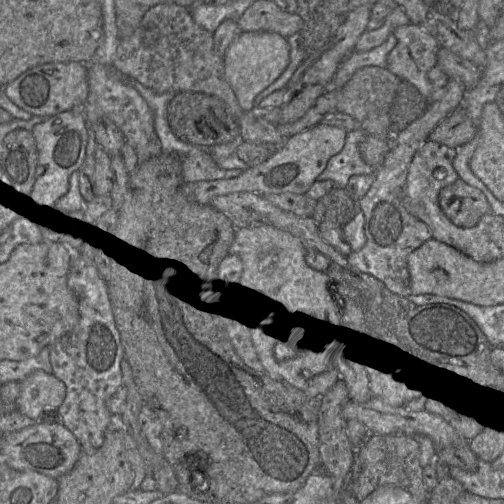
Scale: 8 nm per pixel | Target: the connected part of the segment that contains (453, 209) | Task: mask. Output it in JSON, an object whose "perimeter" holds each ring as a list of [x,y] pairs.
{"perimeter":[[[459,178],[439,192],[438,202],[446,217],[462,228],[475,226],[482,216],[490,212],[484,194]]]}

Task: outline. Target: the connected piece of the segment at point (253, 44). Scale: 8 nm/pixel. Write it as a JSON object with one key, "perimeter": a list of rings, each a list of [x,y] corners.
{"perimeter":[[[240,32],[224,55],[225,77],[240,108],[251,112],[255,98],[285,71],[289,63],[287,39],[274,32]]]}

